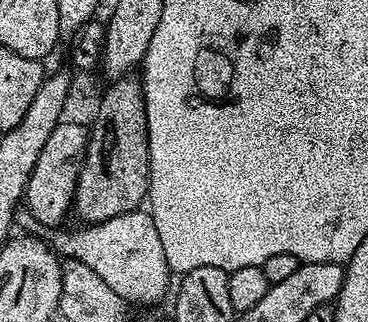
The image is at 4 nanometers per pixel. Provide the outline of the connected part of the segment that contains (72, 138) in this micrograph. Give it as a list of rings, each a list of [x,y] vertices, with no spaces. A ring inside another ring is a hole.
[[[61,120],[59,125],[50,131],[50,139],[46,139],[46,147],[42,147],[42,155],[38,155],[38,163],[34,163],[34,171],[24,189],[23,204],[28,204],[32,217],[40,225],[59,226],[64,216],[69,216],[76,195],[76,177],[80,173],[80,163],[84,160],[84,151],[88,148],[89,130],[84,129],[76,121]]]

